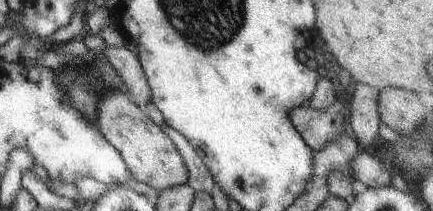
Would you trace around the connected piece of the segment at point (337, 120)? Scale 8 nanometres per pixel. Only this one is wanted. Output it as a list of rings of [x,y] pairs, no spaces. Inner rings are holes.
[[[338,100],[324,110],[296,106],[290,110],[290,120],[302,142],[312,151],[319,150],[344,132],[344,111]]]

